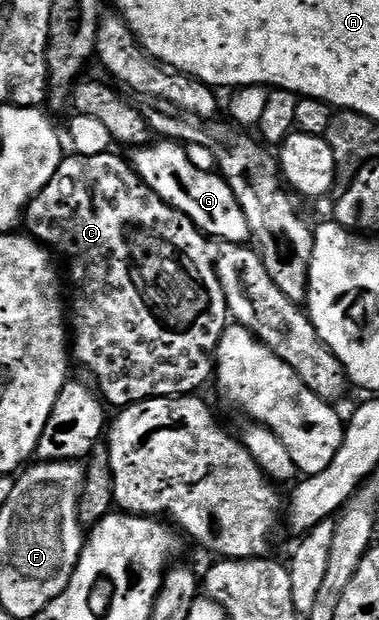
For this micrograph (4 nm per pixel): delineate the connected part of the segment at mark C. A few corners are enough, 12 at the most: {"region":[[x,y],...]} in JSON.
{"region":[[110,150],[23,228],[69,259],[71,352],[120,410],[210,383],[206,233]]}

